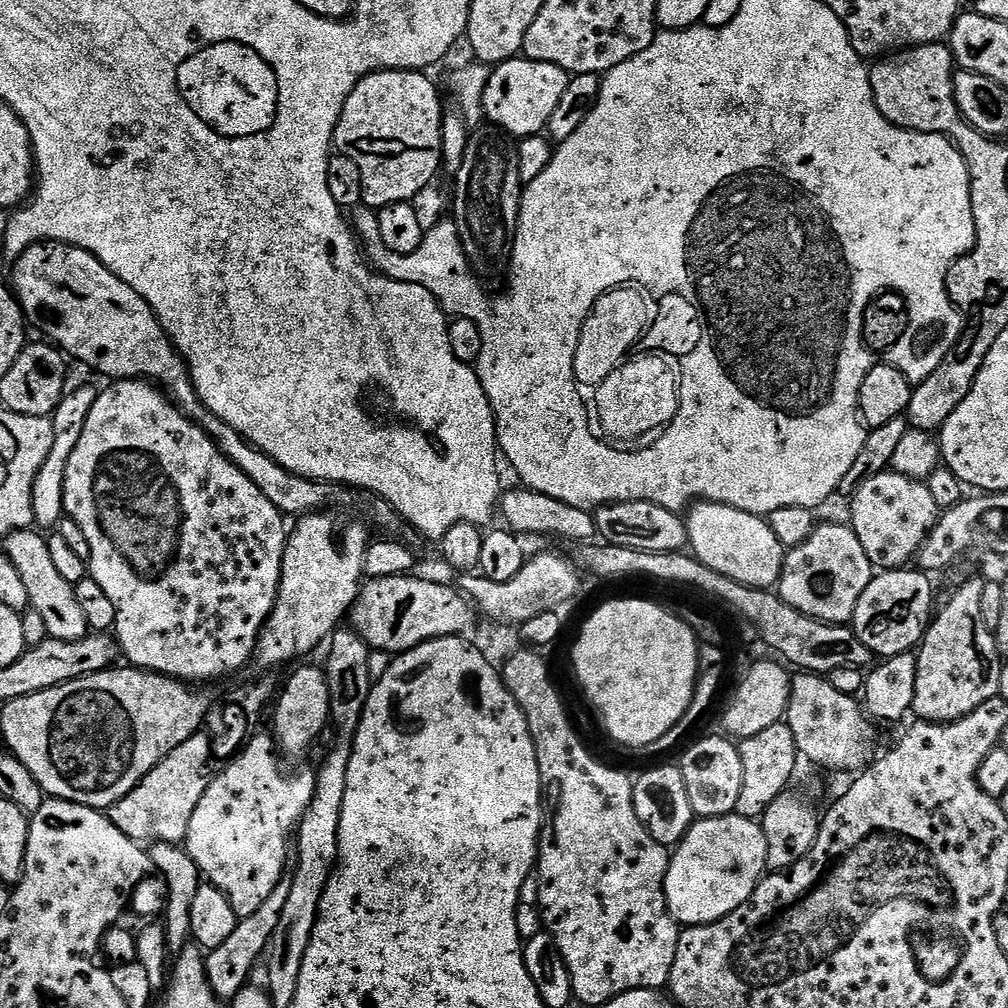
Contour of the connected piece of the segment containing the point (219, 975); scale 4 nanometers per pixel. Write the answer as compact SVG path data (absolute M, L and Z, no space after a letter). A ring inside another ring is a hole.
M291 879L281 880L278 886L274 886L270 898L254 910L254 914L237 919L234 934L222 942L222 946L211 949L205 955L204 969L206 978L219 1000L231 1002L238 993L246 987L256 968L256 963L261 963L262 957L267 953L271 943L274 930L278 930L278 918L282 918L282 909L286 906L286 897L290 894Z

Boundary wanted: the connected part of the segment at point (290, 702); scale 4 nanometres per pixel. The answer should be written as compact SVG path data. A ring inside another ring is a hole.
M308 664L305 668L291 669L292 677L279 689L278 695L275 697L276 713L272 716L271 735L274 737L274 744L281 753L285 752L292 760L300 760L312 748L312 740L316 740L327 729L330 724L330 686L326 682L326 674L323 667Z

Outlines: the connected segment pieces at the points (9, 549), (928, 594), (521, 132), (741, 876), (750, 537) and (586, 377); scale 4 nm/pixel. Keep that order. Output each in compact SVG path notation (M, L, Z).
M36 530L12 532L7 540L3 541L2 552L14 562L22 583L26 585L26 594L30 594L30 608L38 612L39 617L46 622L49 637L54 640L74 642L89 635L90 629L82 610L78 607L76 589L62 574L58 574L54 561L50 559L48 541Z
M884 570L873 575L870 586L858 598L858 606L850 621L850 627L856 637L869 648L873 657L887 658L889 656L900 656L904 652L912 652L924 639L924 631L927 630L934 616L932 608L932 584L923 571L908 572L912 570Z
M517 58L497 64L491 69L488 78L483 115L488 115L489 125L503 130L509 137L539 136L547 129L550 114L554 114L569 79L569 72L550 62Z
M738 815L709 816L693 823L678 847L671 853L668 868L664 871L664 897L668 903L668 913L681 926L693 924L713 924L726 914L738 910L752 897L754 890L766 875L766 846L763 827L757 821L747 820Z
M709 500L693 503L686 512L688 525L688 548L697 560L710 566L710 570L718 570L718 574L726 574L726 578L734 578L734 582L742 582L751 588L775 589L780 582L786 549L778 542L778 534L768 525L767 519L754 514L746 514L746 510L731 508L725 504L715 504Z
M625 286L605 292L585 316L584 325L578 334L578 350L574 350L577 384L585 389L596 390L615 377L616 367L629 358L632 347L640 343L641 336L661 319L662 304L656 300L659 299L649 288L639 286Z

